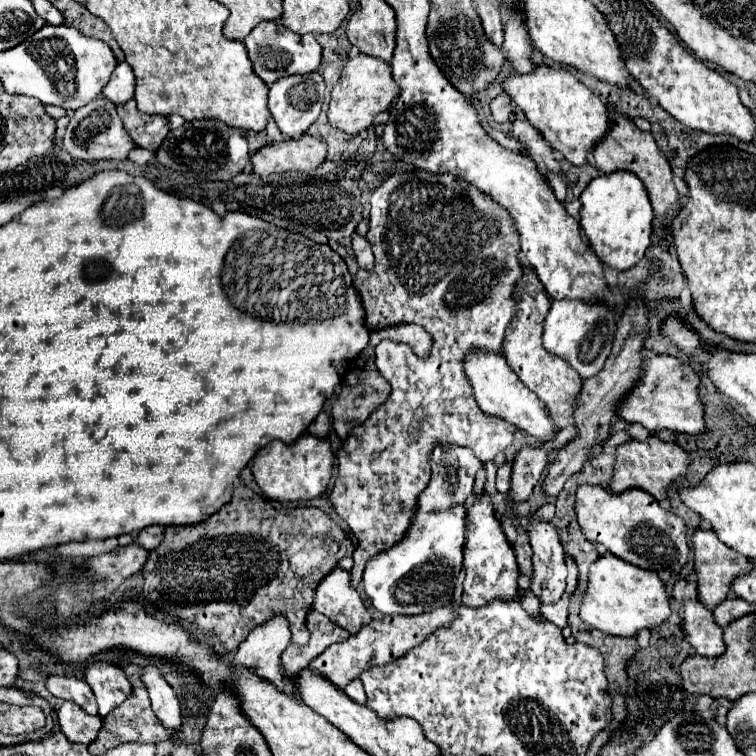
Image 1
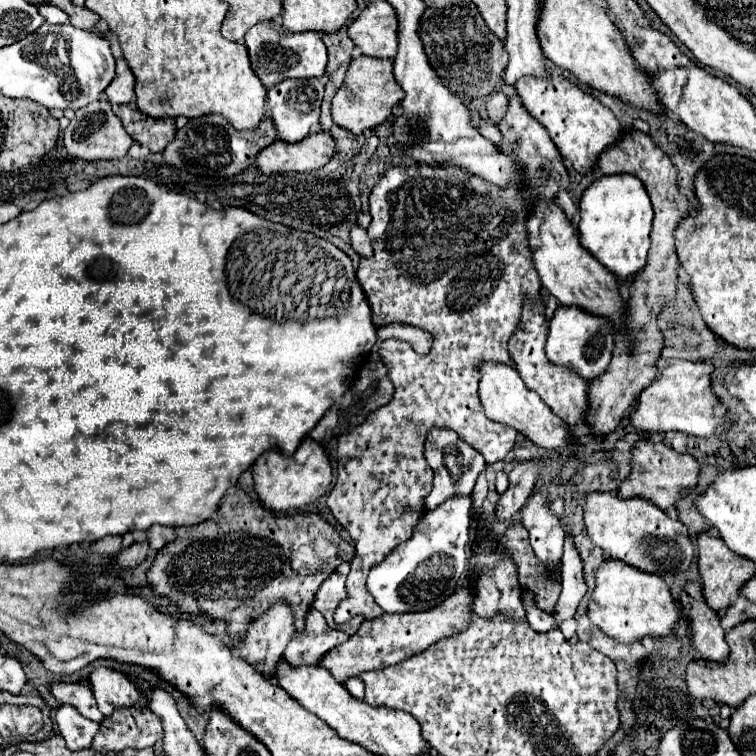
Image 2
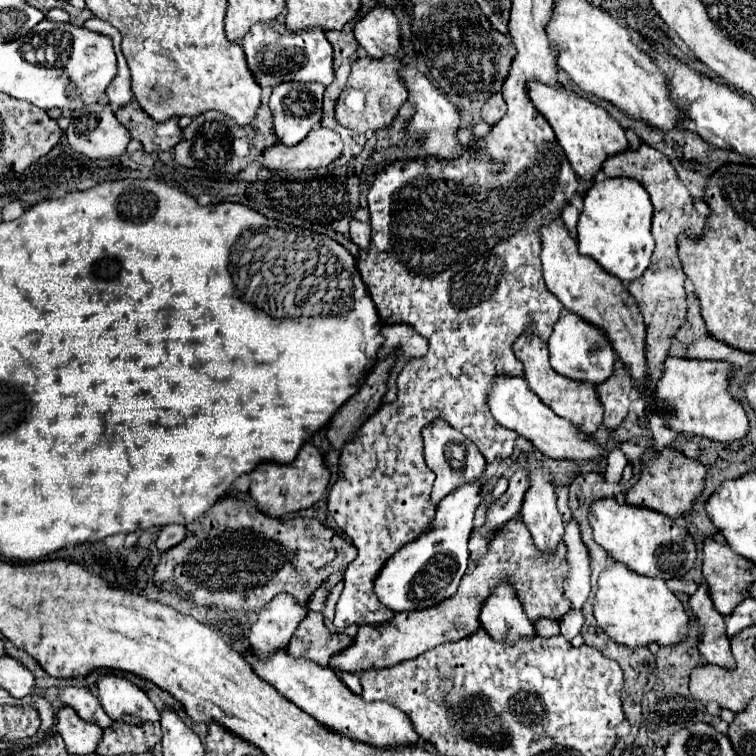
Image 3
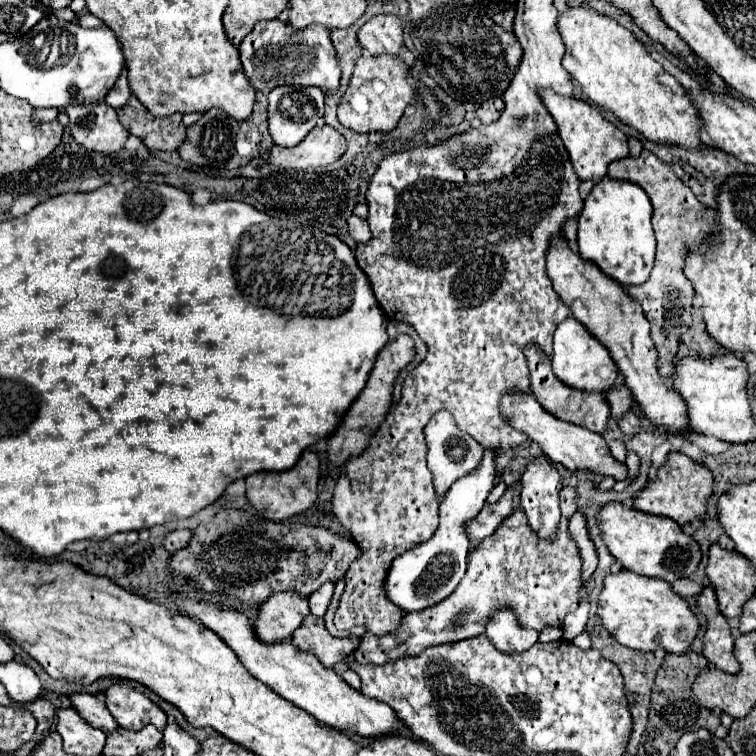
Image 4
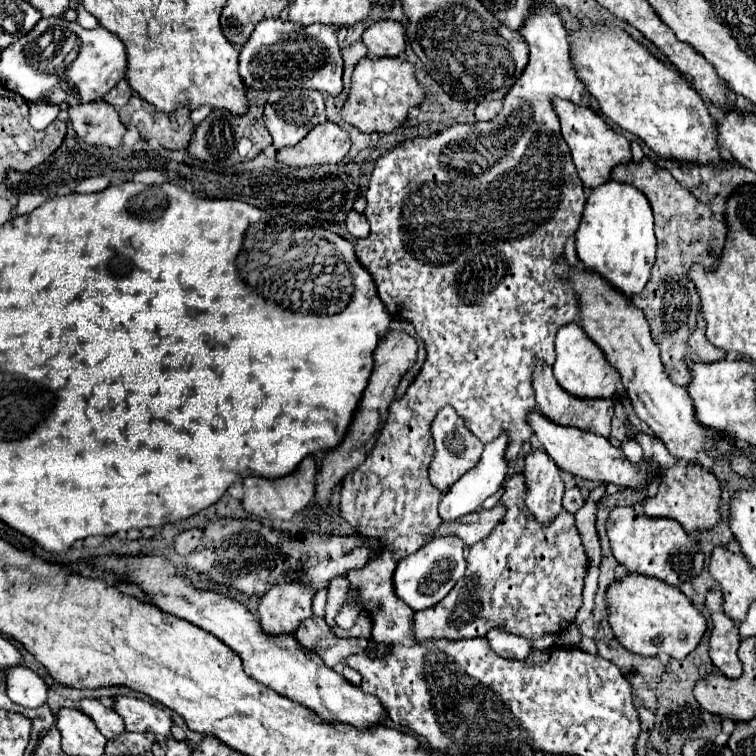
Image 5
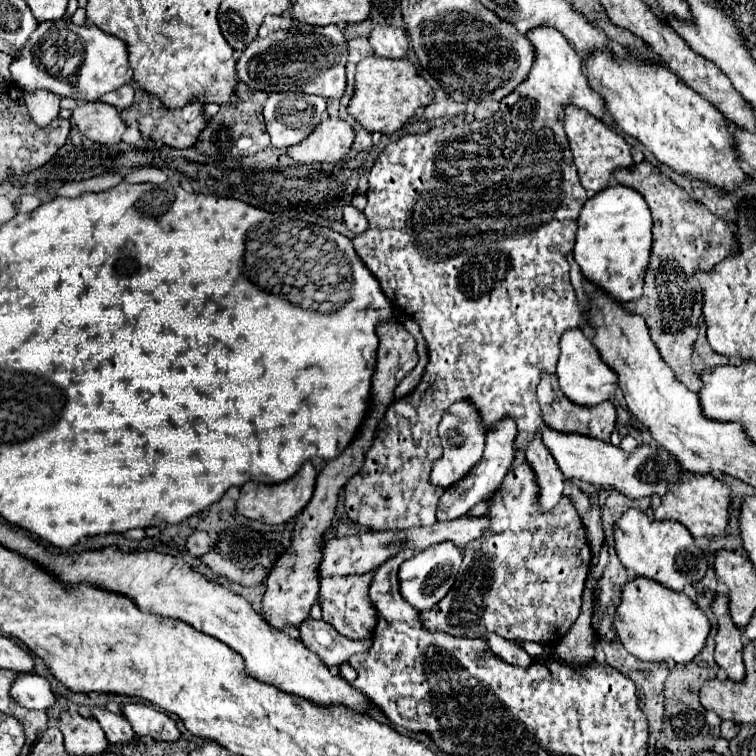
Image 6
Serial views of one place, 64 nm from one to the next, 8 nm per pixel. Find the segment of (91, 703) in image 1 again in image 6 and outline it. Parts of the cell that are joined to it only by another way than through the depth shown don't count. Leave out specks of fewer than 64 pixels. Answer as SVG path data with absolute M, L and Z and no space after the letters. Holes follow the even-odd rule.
M90 708L90 712L100 722L100 726L106 732L106 738L108 738L110 744L128 746L136 738L136 732L132 730L132 726L128 724L126 718L122 718L118 714L112 714L106 708Z

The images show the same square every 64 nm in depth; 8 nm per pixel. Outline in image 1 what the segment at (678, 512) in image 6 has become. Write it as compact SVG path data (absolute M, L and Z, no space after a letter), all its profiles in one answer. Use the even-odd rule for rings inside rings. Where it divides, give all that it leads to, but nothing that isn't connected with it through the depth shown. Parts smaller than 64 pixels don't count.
M650 436L644 442L630 440L616 450L616 468L614 468L610 490L614 494L622 494L628 488L640 488L640 490L652 494L658 502L662 502L668 498L666 496L668 486L674 480L684 478L688 474L688 466L690 466L688 452L684 452L680 446L676 446L672 442L662 442L656 436Z

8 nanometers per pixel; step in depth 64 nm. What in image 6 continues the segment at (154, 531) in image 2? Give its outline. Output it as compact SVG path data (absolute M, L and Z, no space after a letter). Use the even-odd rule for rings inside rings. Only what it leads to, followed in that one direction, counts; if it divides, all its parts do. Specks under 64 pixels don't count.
M194 532L188 542L186 542L186 548L188 548L188 554L192 554L194 558L200 558L204 554L210 552L210 548L214 548L216 544L216 538L208 536L206 532Z

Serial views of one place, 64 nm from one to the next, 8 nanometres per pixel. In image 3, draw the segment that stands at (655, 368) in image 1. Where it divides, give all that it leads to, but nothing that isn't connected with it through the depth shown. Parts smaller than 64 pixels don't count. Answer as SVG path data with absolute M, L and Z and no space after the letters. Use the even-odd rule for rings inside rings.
M668 358L666 372L658 380L656 400L670 406L672 414L662 416L676 432L692 432L718 442L736 442L750 432L748 416L740 400L728 392L728 380L732 378L734 364L726 360L690 360Z

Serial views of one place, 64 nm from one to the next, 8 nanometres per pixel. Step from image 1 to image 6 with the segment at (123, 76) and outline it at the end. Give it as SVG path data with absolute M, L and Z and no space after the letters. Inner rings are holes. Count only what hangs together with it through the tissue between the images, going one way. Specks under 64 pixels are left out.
M132 86L118 88L116 92L110 92L110 94L100 96L100 100L106 102L106 104L116 106L118 110L124 110L124 108L128 108L128 106L134 102L134 88L132 88Z

